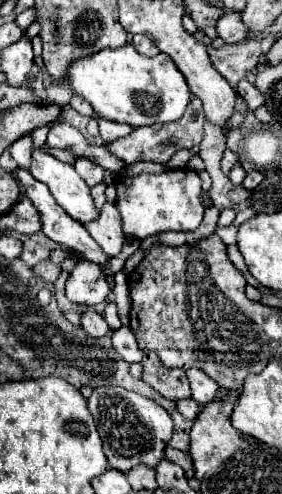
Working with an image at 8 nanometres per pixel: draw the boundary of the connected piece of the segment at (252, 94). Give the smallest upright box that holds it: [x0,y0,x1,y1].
[238,78,264,112]

